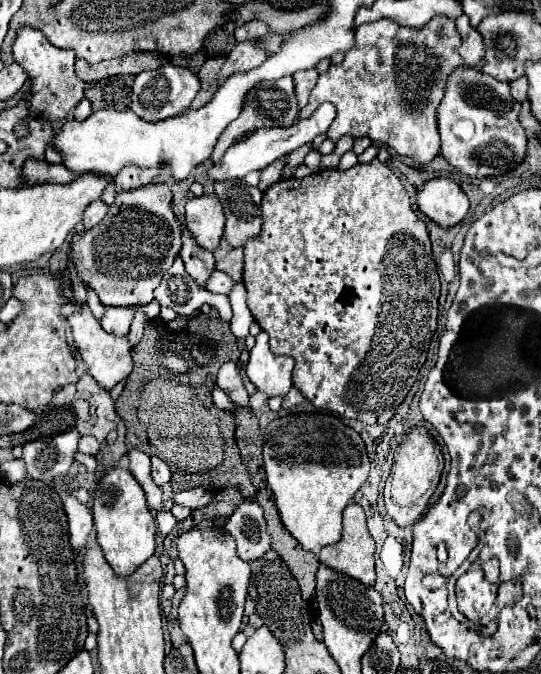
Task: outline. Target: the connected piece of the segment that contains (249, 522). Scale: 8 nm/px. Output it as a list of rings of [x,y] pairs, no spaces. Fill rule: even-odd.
[[[245,499],[225,523],[225,531],[237,541],[237,553],[243,561],[261,557],[271,547],[271,537],[265,529],[263,509],[257,501]]]

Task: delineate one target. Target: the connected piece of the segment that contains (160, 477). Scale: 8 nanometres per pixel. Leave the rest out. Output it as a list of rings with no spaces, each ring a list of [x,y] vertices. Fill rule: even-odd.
[[[151,457],[151,477],[155,481],[155,485],[165,485],[171,479],[171,471],[167,467],[165,461],[161,461],[159,457]]]

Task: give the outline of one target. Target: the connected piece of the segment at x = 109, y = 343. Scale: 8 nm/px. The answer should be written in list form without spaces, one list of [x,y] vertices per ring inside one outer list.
[[[77,305],[81,311],[75,315],[69,315],[69,325],[73,331],[73,345],[83,359],[87,373],[107,391],[111,391],[119,381],[129,377],[133,371],[133,359],[131,359],[131,347],[127,343],[127,337],[113,337],[105,333],[99,325],[99,321],[93,317],[87,305]]]

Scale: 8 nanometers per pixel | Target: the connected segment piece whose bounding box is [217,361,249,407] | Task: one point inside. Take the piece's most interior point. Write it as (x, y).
(228, 379)

